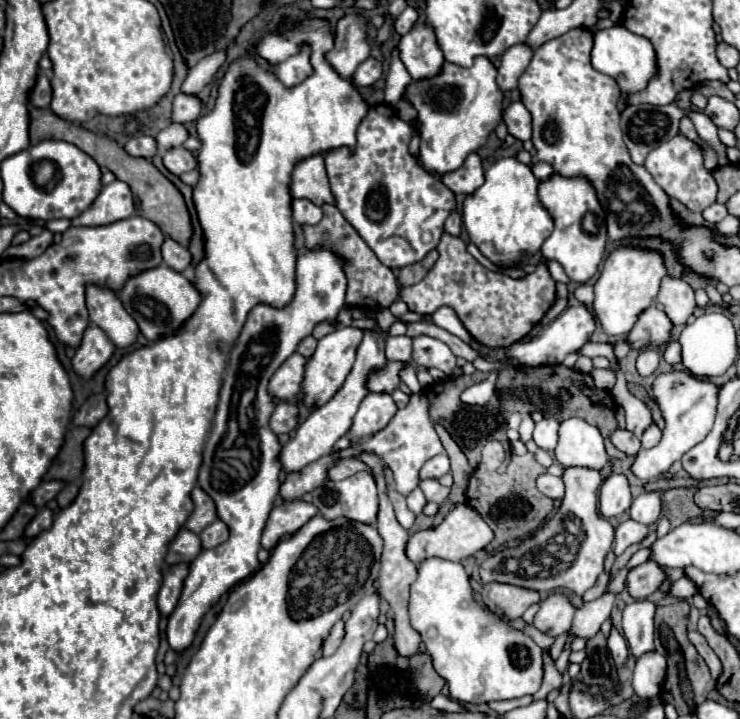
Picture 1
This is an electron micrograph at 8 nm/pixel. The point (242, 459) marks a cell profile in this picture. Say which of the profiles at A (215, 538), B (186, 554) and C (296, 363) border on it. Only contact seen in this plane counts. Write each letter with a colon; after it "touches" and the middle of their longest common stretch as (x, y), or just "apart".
A: touches (227, 537)
B: touches (197, 555)
C: touches (273, 375)

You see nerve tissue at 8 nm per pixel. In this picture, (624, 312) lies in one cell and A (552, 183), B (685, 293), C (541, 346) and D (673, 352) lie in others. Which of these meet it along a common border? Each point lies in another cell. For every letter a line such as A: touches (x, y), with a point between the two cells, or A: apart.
A: touches (599, 267)
B: touches (659, 287)
C: touches (596, 319)
D: apart

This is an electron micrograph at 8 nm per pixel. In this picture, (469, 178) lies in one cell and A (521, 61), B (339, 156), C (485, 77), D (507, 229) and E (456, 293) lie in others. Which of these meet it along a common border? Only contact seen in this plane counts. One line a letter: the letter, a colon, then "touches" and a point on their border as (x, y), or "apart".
A: apart
B: touches (446, 186)
C: touches (456, 168)
D: touches (478, 186)
E: apart

